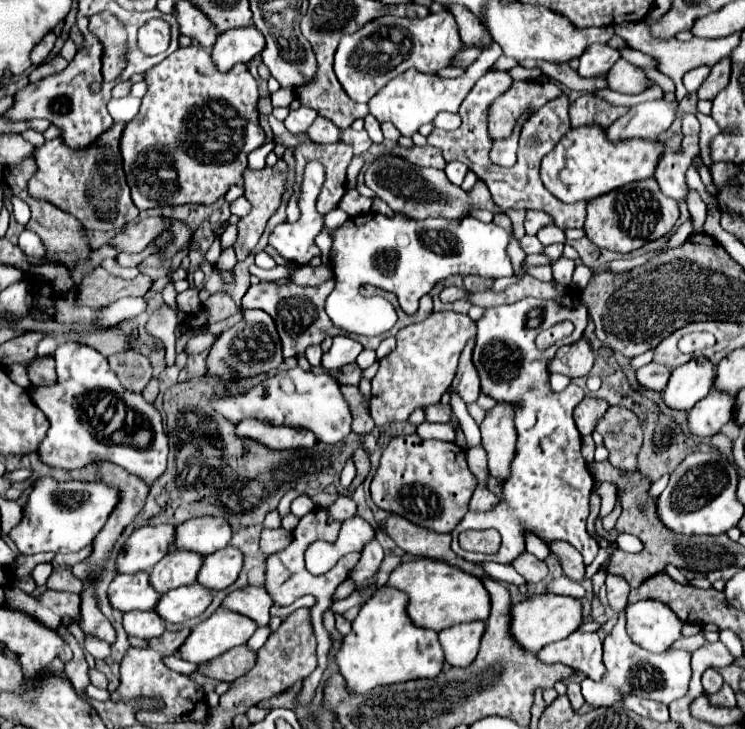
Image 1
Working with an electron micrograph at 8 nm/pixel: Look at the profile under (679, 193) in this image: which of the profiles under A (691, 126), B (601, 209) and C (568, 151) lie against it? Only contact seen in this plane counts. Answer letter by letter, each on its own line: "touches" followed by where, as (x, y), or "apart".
A: touches (692, 135)
B: touches (663, 192)
C: touches (658, 163)

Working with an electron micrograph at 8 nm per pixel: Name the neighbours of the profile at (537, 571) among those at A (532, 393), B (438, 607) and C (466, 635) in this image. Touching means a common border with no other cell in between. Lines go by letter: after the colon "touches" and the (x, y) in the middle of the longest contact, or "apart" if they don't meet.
A: touches (518, 556)
B: apart
C: apart

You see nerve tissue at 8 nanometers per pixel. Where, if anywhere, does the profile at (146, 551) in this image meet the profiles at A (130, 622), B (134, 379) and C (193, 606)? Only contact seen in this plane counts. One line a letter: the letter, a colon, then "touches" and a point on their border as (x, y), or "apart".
A: apart
B: apart
C: apart

